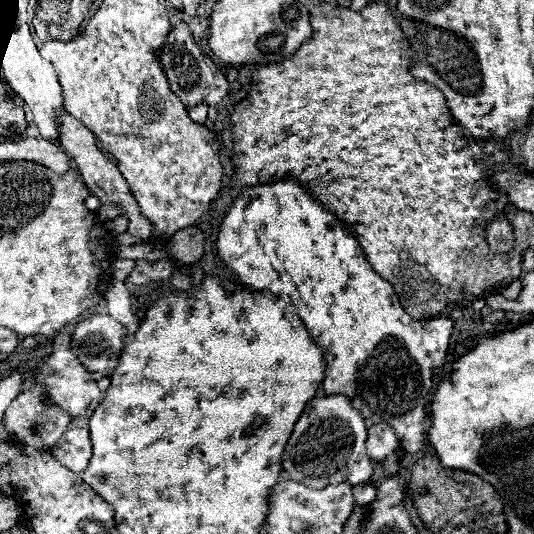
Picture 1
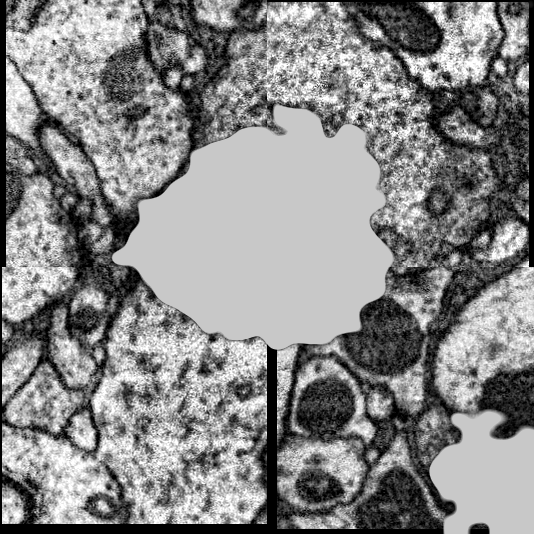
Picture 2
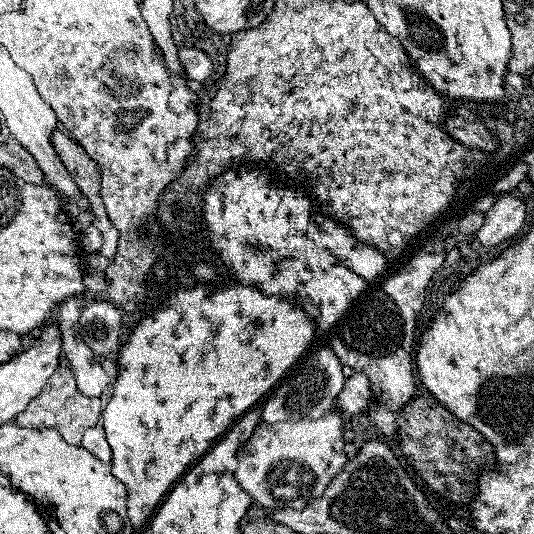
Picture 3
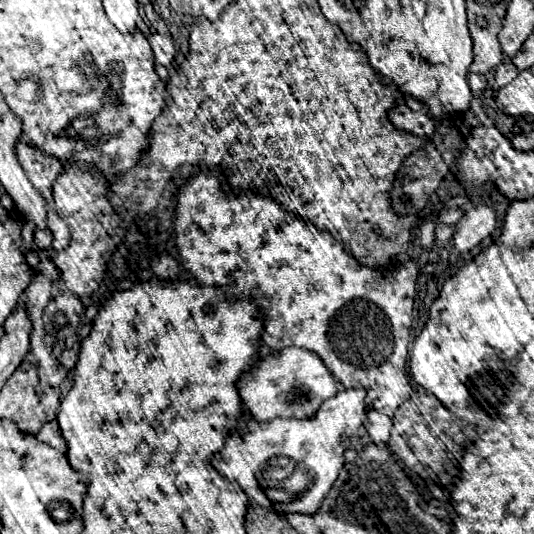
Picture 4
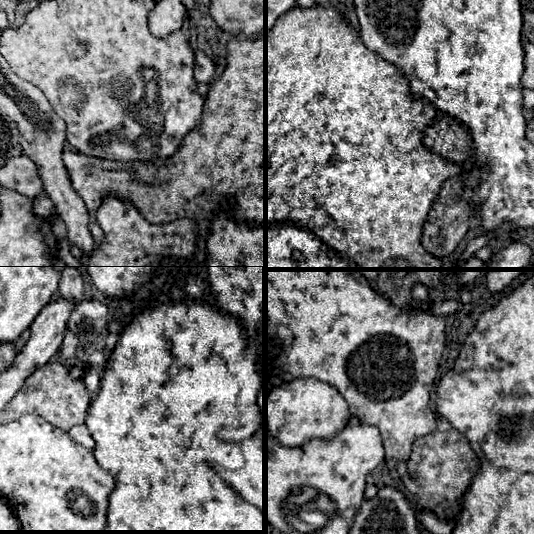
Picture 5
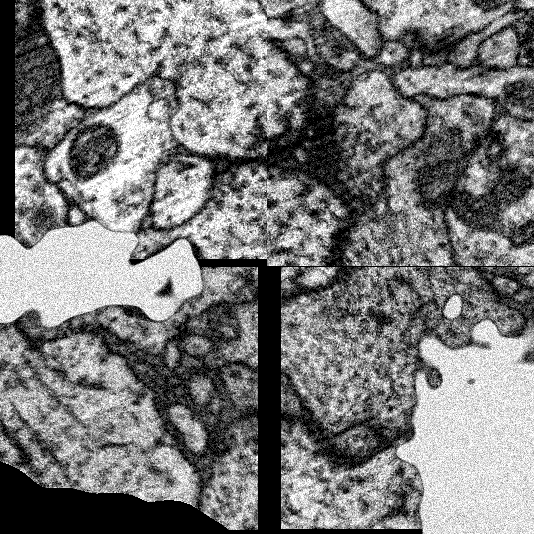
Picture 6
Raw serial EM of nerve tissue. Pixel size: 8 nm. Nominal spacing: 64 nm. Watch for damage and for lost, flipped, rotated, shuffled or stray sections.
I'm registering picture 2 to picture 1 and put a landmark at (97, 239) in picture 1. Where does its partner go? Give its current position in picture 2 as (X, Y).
(74, 224)

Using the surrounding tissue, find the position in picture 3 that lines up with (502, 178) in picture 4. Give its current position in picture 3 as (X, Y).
(526, 170)

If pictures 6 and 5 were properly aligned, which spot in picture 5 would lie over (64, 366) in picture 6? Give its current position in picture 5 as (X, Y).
(486, 411)

